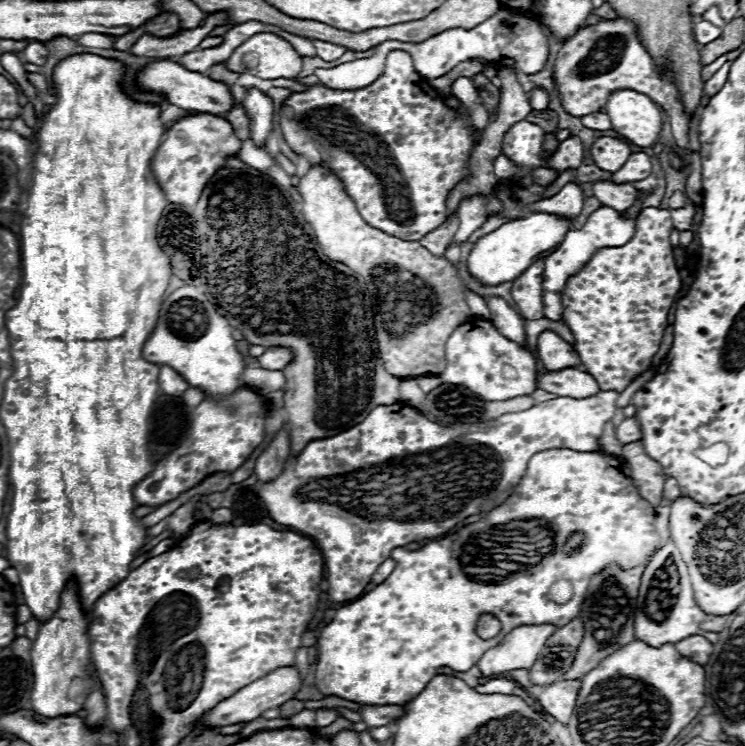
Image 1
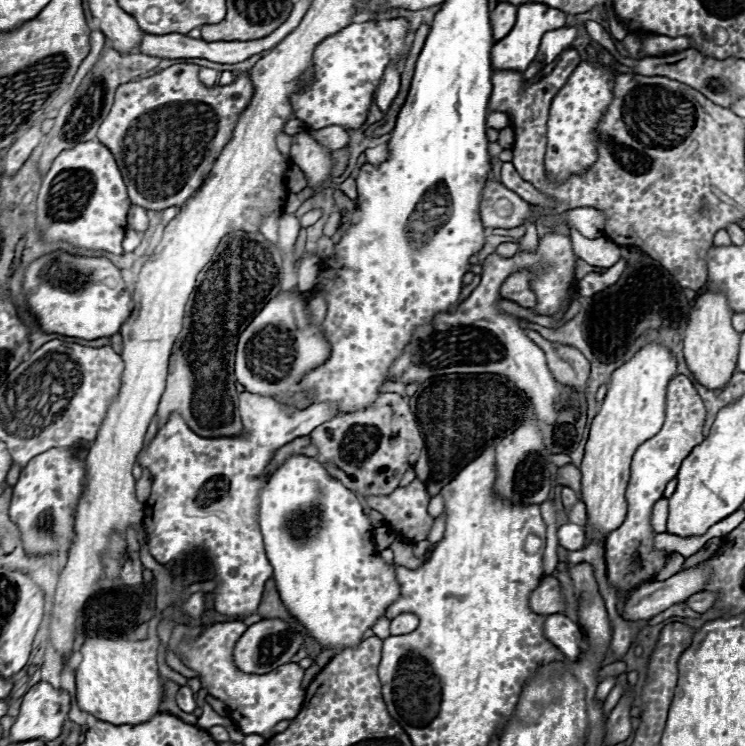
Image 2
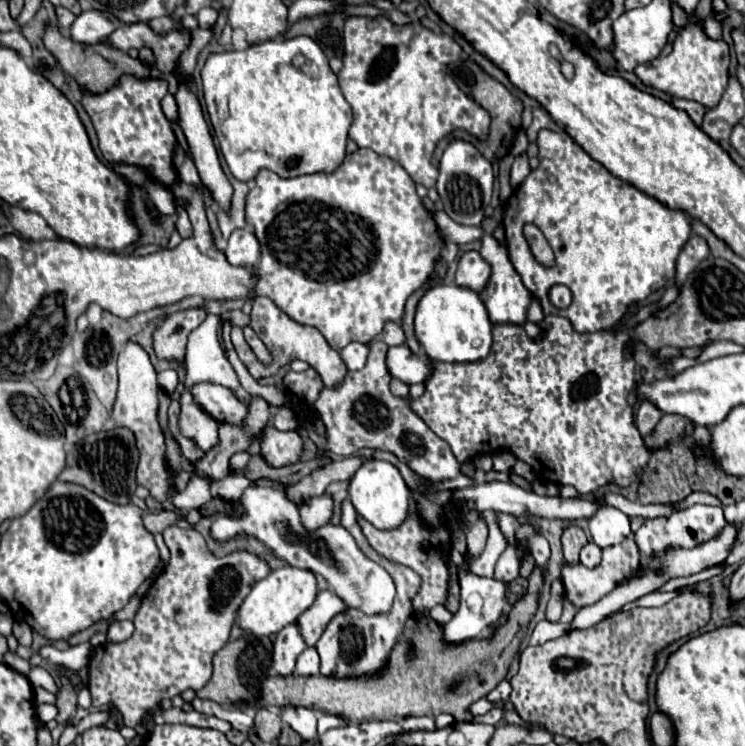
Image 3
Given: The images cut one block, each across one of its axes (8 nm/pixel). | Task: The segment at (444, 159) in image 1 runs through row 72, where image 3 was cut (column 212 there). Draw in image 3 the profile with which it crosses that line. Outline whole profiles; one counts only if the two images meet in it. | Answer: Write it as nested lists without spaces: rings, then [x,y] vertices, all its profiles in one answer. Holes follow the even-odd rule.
[[[200,382],[190,388],[194,402],[220,424],[242,424],[248,416],[248,404],[242,404],[230,388],[222,384]]]

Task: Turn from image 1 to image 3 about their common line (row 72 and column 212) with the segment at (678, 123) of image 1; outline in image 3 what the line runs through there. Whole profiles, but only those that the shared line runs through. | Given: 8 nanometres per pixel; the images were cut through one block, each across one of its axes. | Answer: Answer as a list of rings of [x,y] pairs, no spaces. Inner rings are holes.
[[[170,526],[164,530],[164,542],[170,550],[170,560],[162,574],[152,582],[142,598],[142,606],[134,618],[134,634],[120,644],[98,646],[90,660],[90,692],[92,704],[96,708],[114,704],[126,726],[134,728],[146,714],[156,720],[156,724],[170,722],[170,710],[162,710],[160,702],[182,694],[188,688],[204,688],[212,676],[212,656],[224,646],[224,628],[234,624],[234,612],[248,596],[250,588],[270,574],[270,566],[256,554],[246,550],[236,550],[228,556],[216,558],[194,528]]]

